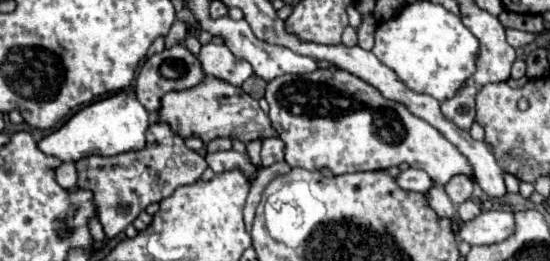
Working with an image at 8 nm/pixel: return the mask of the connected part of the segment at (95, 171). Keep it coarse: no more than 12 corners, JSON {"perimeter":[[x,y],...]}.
{"perimeter":[[168,123],[146,147],[78,161],[106,237],[124,231],[206,159]]}

